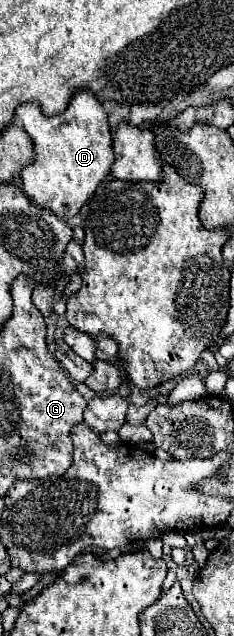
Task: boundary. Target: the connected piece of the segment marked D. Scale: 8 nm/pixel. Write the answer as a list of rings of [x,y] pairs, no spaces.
[[[80,91],[72,97],[70,107],[56,117],[46,117],[36,103],[26,103],[16,109],[16,121],[32,137],[34,153],[36,153],[36,161],[22,171],[22,189],[34,203],[52,211],[60,219],[70,219],[70,217],[78,215],[80,207],[92,199],[96,187],[110,175],[112,165],[114,165],[112,133],[110,133],[108,115],[106,115],[102,103],[90,91]]]

